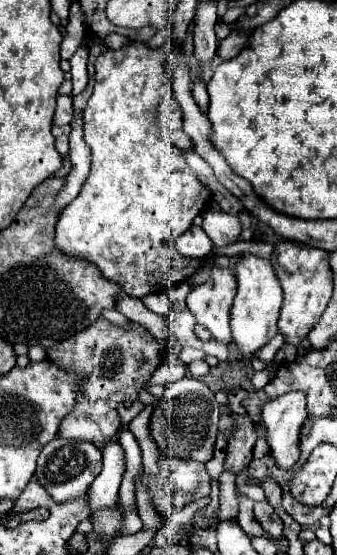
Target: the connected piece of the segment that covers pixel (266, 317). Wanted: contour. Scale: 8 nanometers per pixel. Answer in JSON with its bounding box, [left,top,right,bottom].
[231,254,283,354]

